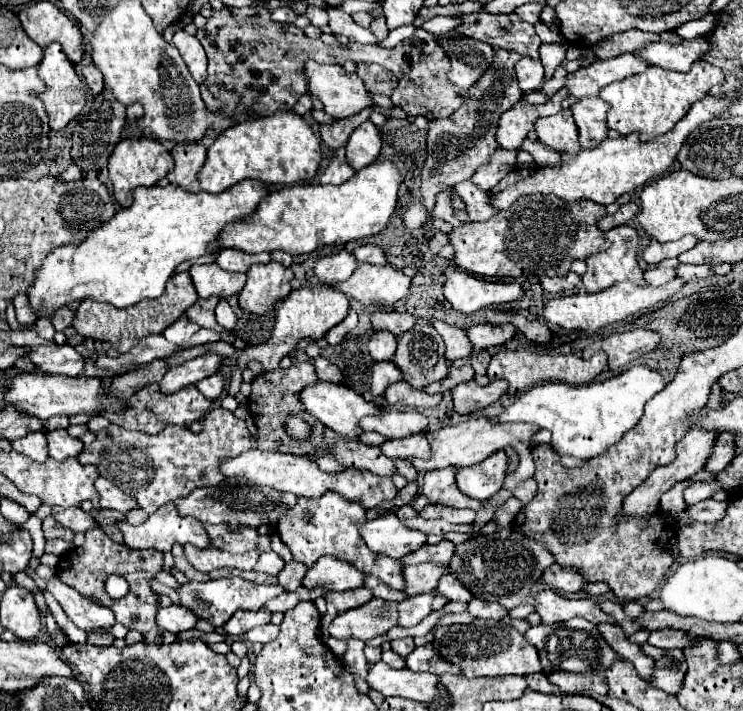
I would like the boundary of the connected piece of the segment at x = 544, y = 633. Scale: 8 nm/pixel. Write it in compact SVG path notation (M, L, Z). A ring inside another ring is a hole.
M573 618L565 624L533 626L525 634L525 638L529 638L533 646L537 646L541 654L541 666L549 682L559 686L559 690L565 694L581 694L581 692L607 694L609 686L607 686L605 672L613 662L623 660L599 634L597 624L591 624L583 618Z

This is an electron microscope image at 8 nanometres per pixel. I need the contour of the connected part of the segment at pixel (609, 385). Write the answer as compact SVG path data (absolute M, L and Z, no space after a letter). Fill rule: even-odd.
M633 366L605 382L571 386L565 382L545 382L519 396L497 418L503 422L531 422L553 434L551 446L557 454L571 454L589 460L617 444L643 416L645 404L665 388L659 372L647 366Z

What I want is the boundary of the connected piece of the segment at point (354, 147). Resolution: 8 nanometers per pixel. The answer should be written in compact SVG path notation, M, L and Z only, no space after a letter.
M363 122L361 126L355 128L347 142L347 162L355 168L361 170L377 160L381 152L381 136L379 130L375 128L373 122Z

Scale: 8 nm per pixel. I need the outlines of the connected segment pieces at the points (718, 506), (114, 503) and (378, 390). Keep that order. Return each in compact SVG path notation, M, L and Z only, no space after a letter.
M709 498L687 508L687 514L697 522L719 522L725 516L725 510L727 510L727 502L715 502L713 498Z
M101 476L97 478L95 488L97 488L99 496L101 496L101 508L119 510L119 512L123 512L123 514L127 514L127 512L133 510L133 508L139 508L137 502L135 502L133 498L129 498L129 494L117 490L117 486L113 486L109 480L105 480L105 478L101 478Z
M375 362L373 364L373 376L371 376L373 396L381 396L389 384L399 382L399 380L403 380L403 374L393 362Z

